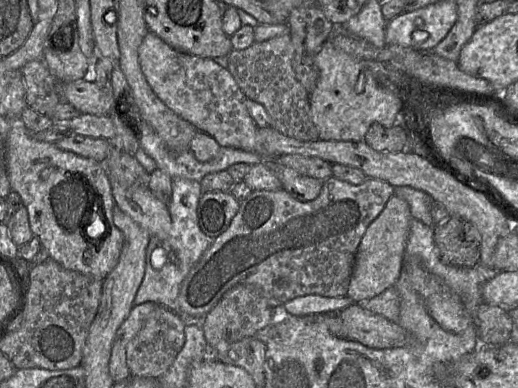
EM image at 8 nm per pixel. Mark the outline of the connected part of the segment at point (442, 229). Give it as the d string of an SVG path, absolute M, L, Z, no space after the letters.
M450 216L434 227L434 240L442 263L455 267L479 265L481 235L469 221Z

